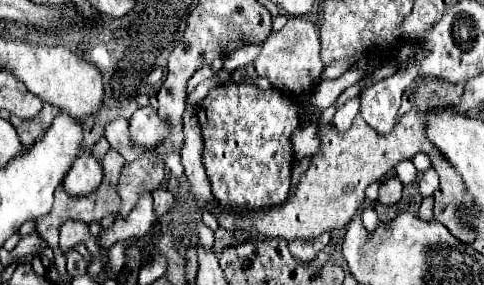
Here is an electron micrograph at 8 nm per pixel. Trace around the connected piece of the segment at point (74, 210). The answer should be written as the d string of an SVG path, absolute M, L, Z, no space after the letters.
M111 147L105 157L101 159L101 167L103 167L103 181L101 185L85 195L85 197L69 197L63 187L59 185L57 191L55 191L55 203L53 203L53 209L43 217L43 219L37 219L35 221L35 229L39 231L39 235L49 243L49 247L57 247L57 241L59 241L59 227L69 221L69 219L77 219L77 221L85 221L85 223L91 223L91 221L99 221L103 219L105 215L113 213L117 215L119 213L119 195L117 195L117 181L119 181L119 173L121 173L121 167L125 165L125 159Z

